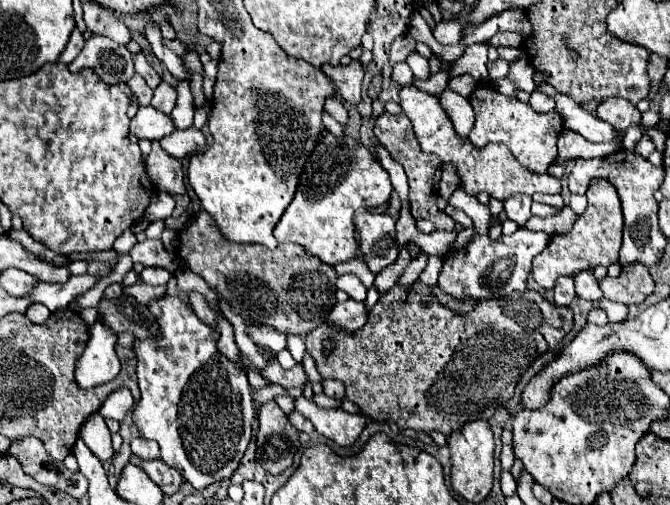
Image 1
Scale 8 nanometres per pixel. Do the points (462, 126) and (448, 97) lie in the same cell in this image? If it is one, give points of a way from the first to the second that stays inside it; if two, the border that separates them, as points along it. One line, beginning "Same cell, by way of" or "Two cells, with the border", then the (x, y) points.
Same cell, by way of (459, 111)

